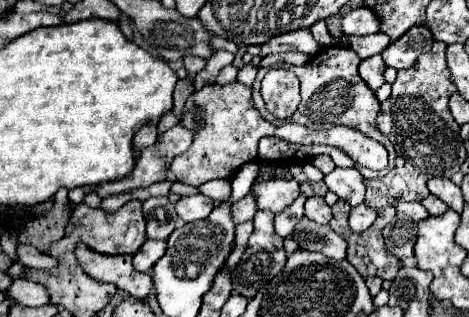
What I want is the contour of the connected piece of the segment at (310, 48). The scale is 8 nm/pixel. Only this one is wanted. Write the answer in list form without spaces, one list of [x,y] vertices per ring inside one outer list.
[[[308,30],[286,32],[284,36],[276,36],[276,38],[268,40],[260,48],[262,48],[260,56],[278,54],[278,52],[290,52],[290,50],[298,50],[298,52],[304,52],[304,54],[312,56],[312,54],[316,54],[320,50],[320,46],[316,44],[316,40],[312,40],[312,34]]]

